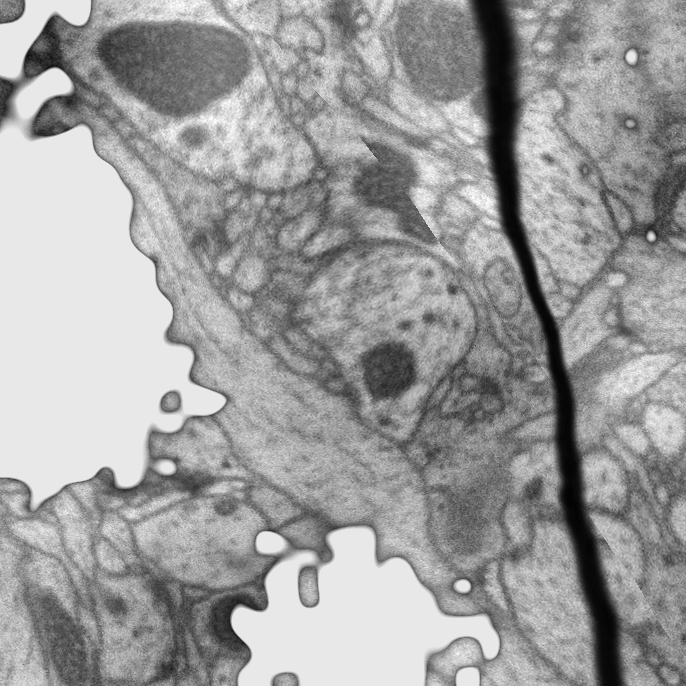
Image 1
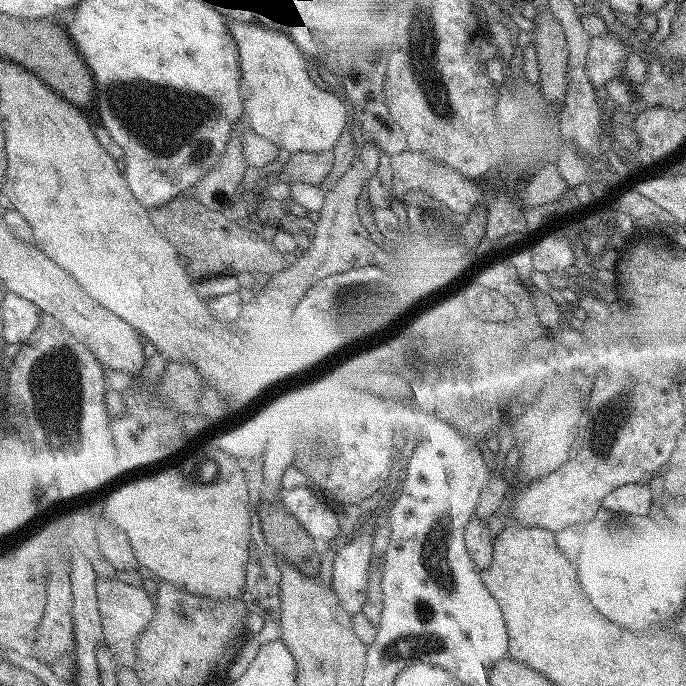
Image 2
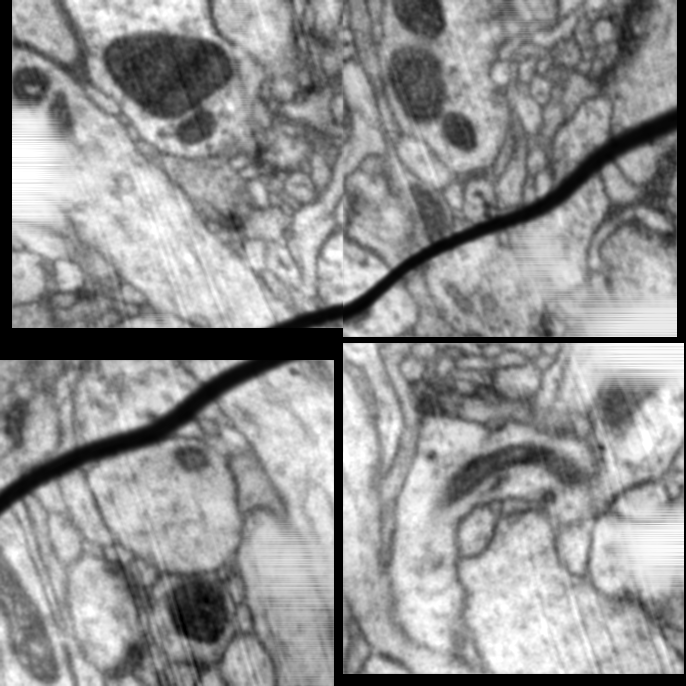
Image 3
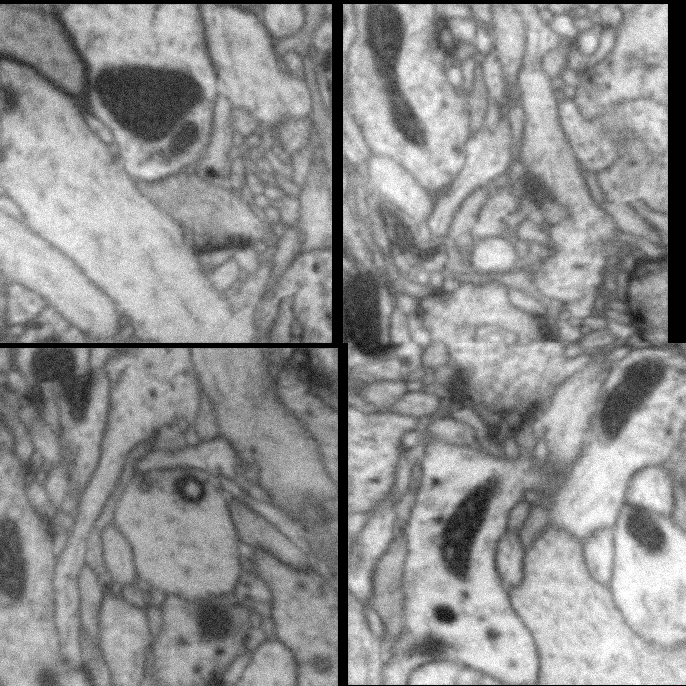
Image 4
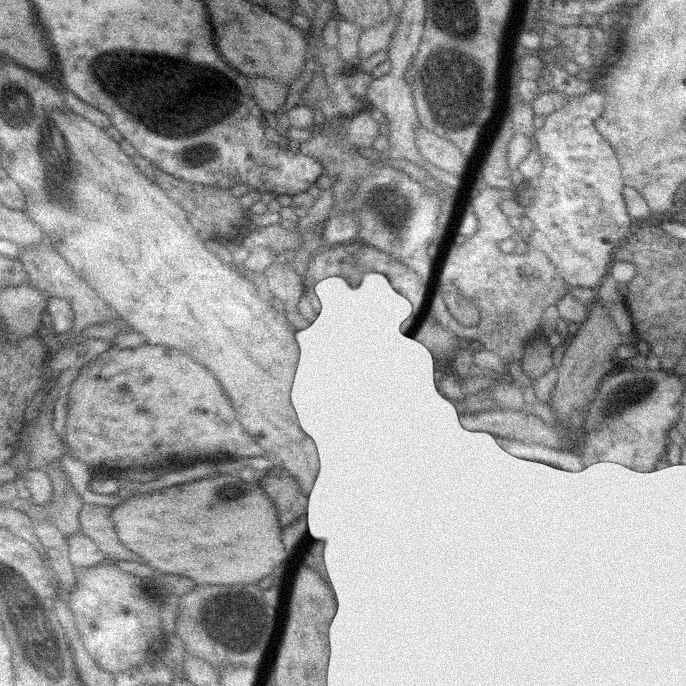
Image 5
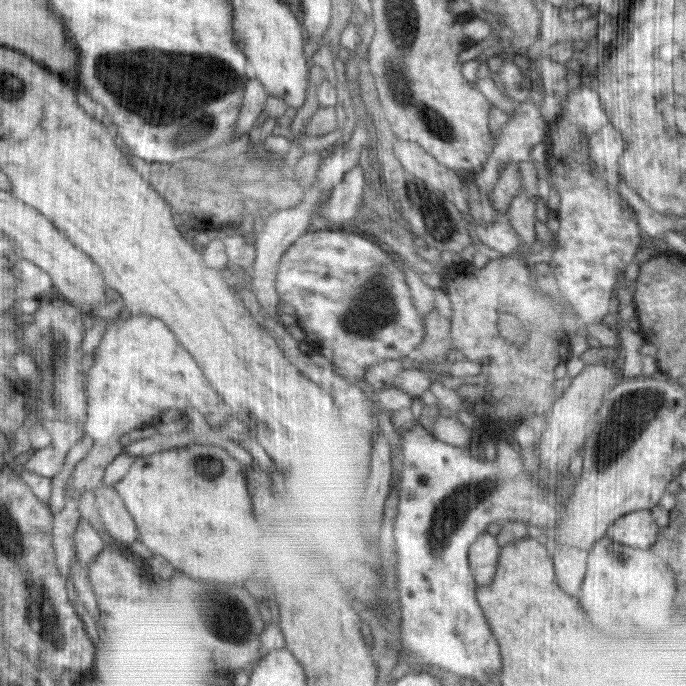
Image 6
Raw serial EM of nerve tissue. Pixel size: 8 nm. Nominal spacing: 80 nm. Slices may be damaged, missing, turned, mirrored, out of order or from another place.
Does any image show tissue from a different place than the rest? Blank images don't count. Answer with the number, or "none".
none

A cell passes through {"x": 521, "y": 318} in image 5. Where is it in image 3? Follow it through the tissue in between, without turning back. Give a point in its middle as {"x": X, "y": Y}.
{"x": 479, "y": 264}

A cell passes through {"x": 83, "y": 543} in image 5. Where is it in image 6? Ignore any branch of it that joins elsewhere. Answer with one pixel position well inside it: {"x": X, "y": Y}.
{"x": 88, "y": 542}

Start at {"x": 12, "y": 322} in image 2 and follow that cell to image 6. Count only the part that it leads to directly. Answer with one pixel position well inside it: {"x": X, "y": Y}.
{"x": 33, "y": 282}

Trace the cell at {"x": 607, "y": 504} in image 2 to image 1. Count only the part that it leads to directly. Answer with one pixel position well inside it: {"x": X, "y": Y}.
{"x": 595, "y": 479}

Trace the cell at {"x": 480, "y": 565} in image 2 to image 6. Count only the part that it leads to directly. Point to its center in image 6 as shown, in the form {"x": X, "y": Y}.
{"x": 483, "y": 556}

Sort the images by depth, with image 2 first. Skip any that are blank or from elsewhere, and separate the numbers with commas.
2, 4, 6, 3, 5, 1

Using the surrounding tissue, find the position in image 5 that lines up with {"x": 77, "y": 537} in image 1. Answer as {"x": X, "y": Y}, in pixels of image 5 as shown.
{"x": 49, "y": 521}

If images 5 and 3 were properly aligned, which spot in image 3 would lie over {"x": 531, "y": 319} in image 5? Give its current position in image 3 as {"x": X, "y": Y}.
{"x": 530, "y": 315}

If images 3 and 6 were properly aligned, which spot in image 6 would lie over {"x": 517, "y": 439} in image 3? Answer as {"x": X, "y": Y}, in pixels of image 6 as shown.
{"x": 506, "y": 464}

